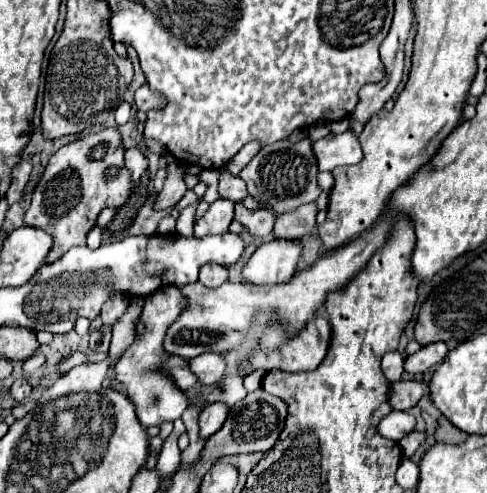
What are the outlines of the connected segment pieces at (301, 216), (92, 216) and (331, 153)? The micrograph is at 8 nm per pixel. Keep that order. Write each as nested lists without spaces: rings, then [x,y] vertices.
[[[304,204],[296,208],[294,212],[280,214],[276,216],[274,222],[274,236],[276,238],[292,238],[292,240],[302,240],[304,236],[310,234],[310,230],[316,226],[316,214],[318,208],[316,204]]]
[[[114,128],[90,134],[62,146],[48,162],[38,186],[32,194],[32,204],[24,214],[24,224],[46,230],[54,246],[46,262],[60,260],[72,246],[84,246],[86,234],[96,226],[98,214],[104,208],[120,208],[130,196],[130,172],[124,166],[122,136]]]
[[[352,130],[342,134],[328,134],[314,142],[312,152],[318,160],[318,170],[334,170],[338,166],[354,166],[362,160],[362,148],[358,136]]]

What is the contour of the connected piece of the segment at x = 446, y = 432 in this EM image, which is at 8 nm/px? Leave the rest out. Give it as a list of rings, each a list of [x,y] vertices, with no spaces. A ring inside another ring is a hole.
[[[440,418],[434,438],[436,442],[444,442],[444,444],[460,444],[466,440],[466,434],[458,430],[454,424],[450,424],[446,418]]]

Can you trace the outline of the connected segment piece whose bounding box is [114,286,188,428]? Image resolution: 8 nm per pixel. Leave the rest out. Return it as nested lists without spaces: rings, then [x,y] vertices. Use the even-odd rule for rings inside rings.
[[[164,286],[164,290],[156,290],[156,294],[150,294],[146,298],[144,312],[136,328],[136,340],[114,366],[114,378],[128,388],[128,398],[134,402],[136,416],[144,428],[160,426],[166,420],[174,422],[188,408],[186,394],[178,390],[172,384],[172,380],[162,372],[162,362],[170,356],[162,348],[164,334],[168,326],[180,316],[180,310],[184,310],[184,306],[186,306],[186,300],[182,298],[178,288]]]

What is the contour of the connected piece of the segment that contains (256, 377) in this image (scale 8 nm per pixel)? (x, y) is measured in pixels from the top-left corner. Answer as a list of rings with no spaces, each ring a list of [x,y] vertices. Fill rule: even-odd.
[[[256,370],[256,372],[252,372],[250,376],[246,376],[246,378],[244,378],[244,384],[246,384],[248,392],[258,390],[258,388],[262,386],[262,378],[264,378],[264,374],[266,374],[266,370]]]

